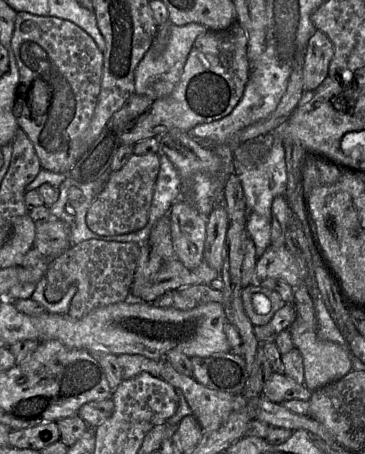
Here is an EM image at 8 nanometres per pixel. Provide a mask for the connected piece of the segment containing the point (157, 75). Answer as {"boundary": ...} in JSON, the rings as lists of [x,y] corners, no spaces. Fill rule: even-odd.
{"boundary":[[[189,23],[184,26],[171,24],[170,30],[170,38],[167,46],[160,53],[155,53],[155,45],[153,42],[153,45],[135,70],[134,93],[146,95],[154,101],[167,97],[172,93],[180,81],[184,67],[196,39],[209,31],[207,27],[199,23]]]}

